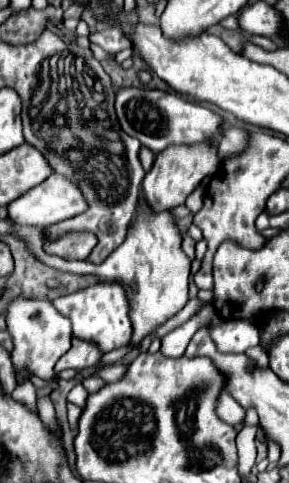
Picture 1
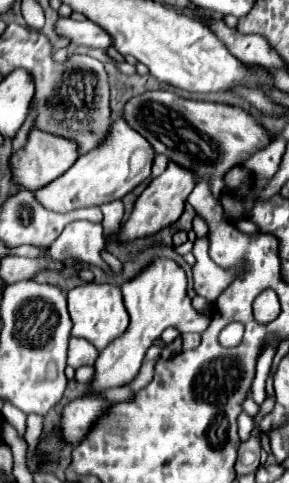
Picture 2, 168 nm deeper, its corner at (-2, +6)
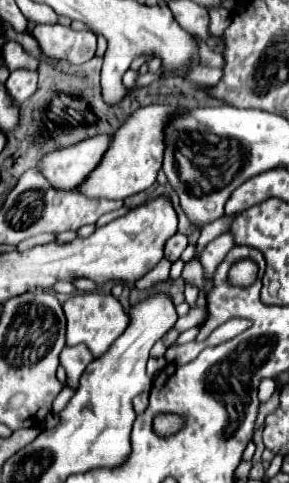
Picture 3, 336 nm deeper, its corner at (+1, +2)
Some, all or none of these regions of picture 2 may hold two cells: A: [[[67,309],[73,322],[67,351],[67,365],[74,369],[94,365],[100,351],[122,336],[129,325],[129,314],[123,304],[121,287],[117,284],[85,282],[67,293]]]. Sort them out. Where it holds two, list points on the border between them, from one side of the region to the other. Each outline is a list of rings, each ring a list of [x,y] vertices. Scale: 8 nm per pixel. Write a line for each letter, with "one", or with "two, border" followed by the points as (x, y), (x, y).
A: two, border (71, 337), (84, 337), (98, 353)

